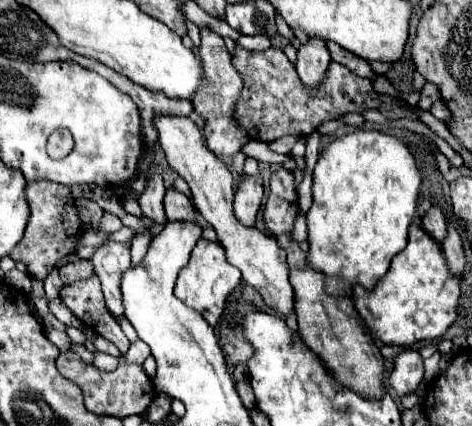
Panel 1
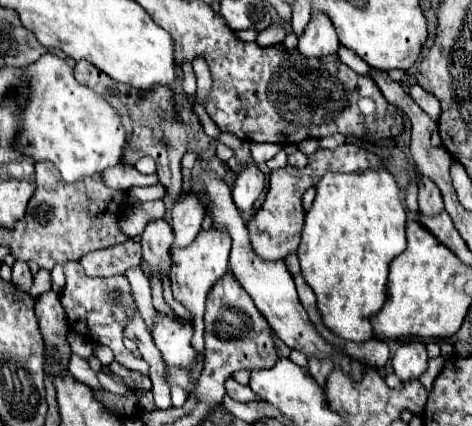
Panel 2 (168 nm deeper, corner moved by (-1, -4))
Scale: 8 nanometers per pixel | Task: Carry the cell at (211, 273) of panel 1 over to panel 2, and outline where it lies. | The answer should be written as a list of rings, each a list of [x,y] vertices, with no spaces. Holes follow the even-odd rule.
[[[210,229],[210,231],[200,231],[198,237],[194,239],[192,245],[184,249],[174,249],[172,253],[172,291],[174,299],[180,301],[194,317],[194,347],[202,349],[204,347],[204,309],[206,309],[206,297],[210,289],[216,285],[218,279],[222,279],[228,271],[228,253],[230,253],[230,237],[224,231]]]

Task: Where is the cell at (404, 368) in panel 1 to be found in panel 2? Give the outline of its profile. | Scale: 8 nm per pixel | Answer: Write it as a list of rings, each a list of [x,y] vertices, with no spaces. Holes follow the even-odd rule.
[[[410,341],[398,347],[396,355],[392,357],[394,373],[400,377],[400,381],[412,381],[418,379],[428,369],[428,355],[426,347],[420,341]]]

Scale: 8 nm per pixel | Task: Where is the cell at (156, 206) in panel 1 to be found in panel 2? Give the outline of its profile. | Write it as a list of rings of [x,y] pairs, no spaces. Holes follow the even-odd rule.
[[[154,219],[146,225],[142,233],[142,259],[148,263],[148,267],[142,267],[142,271],[148,275],[150,271],[156,271],[160,277],[164,277],[170,269],[170,245],[174,241],[172,229],[164,219]]]

